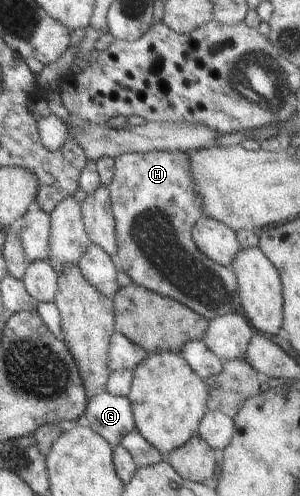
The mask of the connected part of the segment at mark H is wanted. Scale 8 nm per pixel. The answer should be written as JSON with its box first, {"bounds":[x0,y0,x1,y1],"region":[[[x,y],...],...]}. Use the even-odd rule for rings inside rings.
{"bounds":[107,150,236,320],"region":[[[179,150],[125,152],[116,155],[113,160],[113,176],[107,186],[116,239],[116,248],[112,255],[115,269],[124,271],[134,284],[174,299],[206,320],[233,312],[236,279],[232,269],[220,266],[205,257],[193,243],[190,234],[195,220],[202,216],[202,203],[189,173],[186,152]]]}

